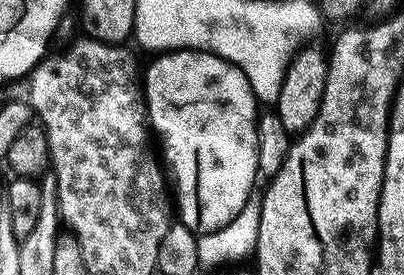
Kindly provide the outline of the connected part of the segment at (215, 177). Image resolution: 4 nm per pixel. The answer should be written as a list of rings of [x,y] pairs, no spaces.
[[[182,49],[179,51],[164,51],[159,54],[160,57],[153,63],[149,69],[145,68],[142,73],[142,84],[144,86],[144,101],[148,104],[148,119],[151,128],[160,136],[160,141],[164,144],[163,160],[172,164],[172,173],[176,176],[176,189],[174,185],[174,201],[180,204],[179,224],[186,226],[191,233],[213,233],[222,227],[226,227],[226,223],[230,223],[234,219],[234,215],[238,215],[238,211],[242,211],[244,202],[248,198],[248,194],[253,192],[256,185],[256,168],[258,167],[259,151],[257,149],[257,120],[258,120],[258,102],[252,93],[250,83],[246,79],[246,75],[238,67],[234,67],[228,61],[224,61],[221,57],[216,57],[212,53],[201,53],[198,49]]]

